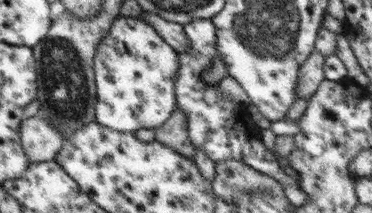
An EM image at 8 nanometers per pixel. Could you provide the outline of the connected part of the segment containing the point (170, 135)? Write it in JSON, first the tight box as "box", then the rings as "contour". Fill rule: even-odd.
{"box":[154,109,196,160],"contour":[[[176,109],[164,124],[154,130],[155,141],[180,154],[180,157],[194,160],[196,150],[188,141],[187,128],[188,118],[186,118],[186,114],[182,110]]]}

